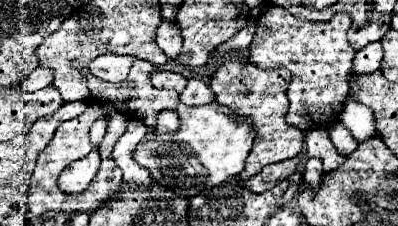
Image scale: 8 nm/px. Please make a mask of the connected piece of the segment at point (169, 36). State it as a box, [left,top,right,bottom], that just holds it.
[157,19,183,59]

